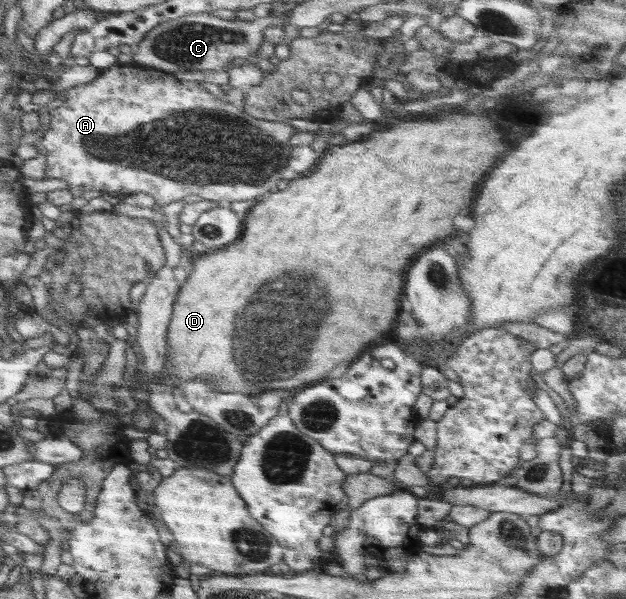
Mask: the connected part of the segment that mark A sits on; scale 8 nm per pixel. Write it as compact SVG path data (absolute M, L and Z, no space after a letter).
M117 63L112 67L101 70L98 77L90 83L68 89L65 93L66 101L57 109L50 111L49 128L41 137L42 145L46 149L45 177L63 179L72 190L84 195L98 194L101 191L108 191L108 193L119 197L140 192L149 193L160 207L168 205L172 201L184 199L186 195L198 195L202 199L217 201L221 204L229 204L233 201L253 202L258 195L265 195L275 190L276 184L281 179L280 175L293 151L289 137L298 132L288 122L260 120L248 115L243 109L236 108L228 101L221 101L208 93L206 89L199 85L198 81L179 81L171 73L148 68L137 63L133 65Z

